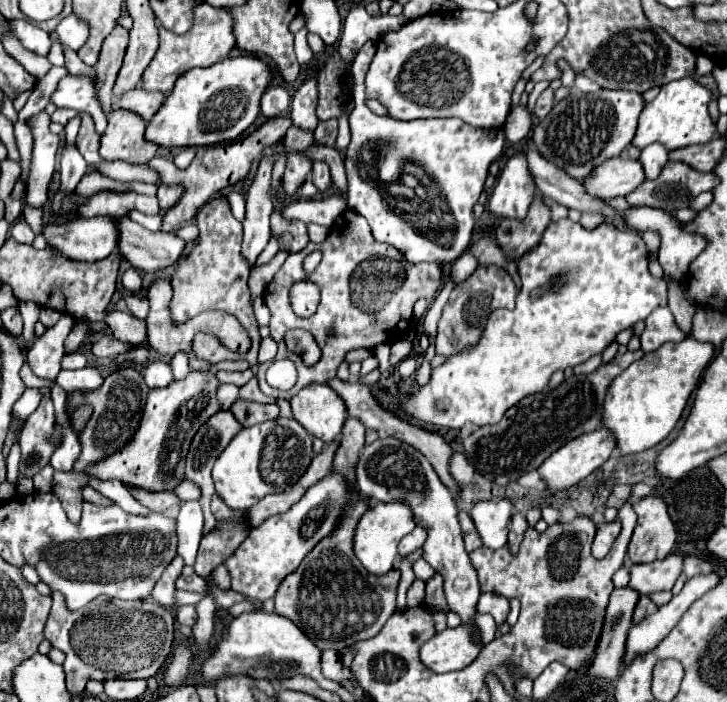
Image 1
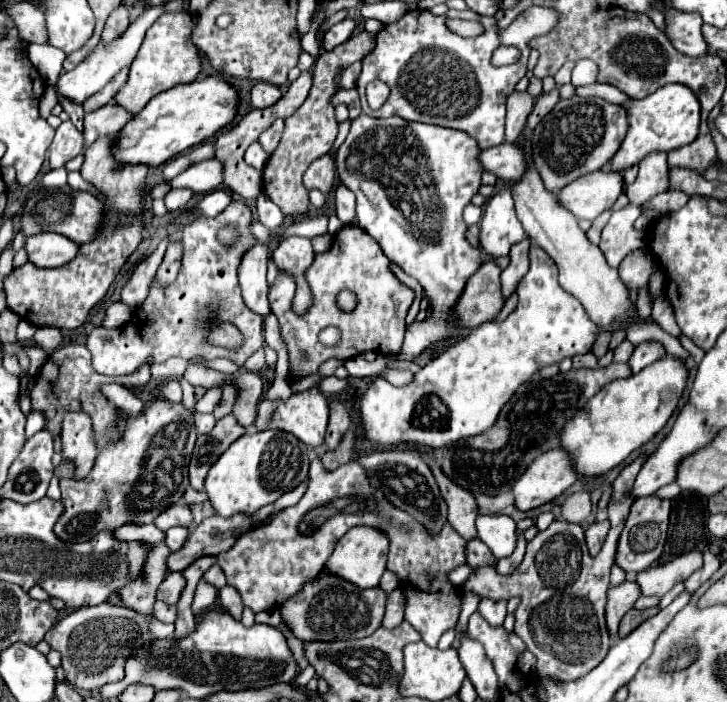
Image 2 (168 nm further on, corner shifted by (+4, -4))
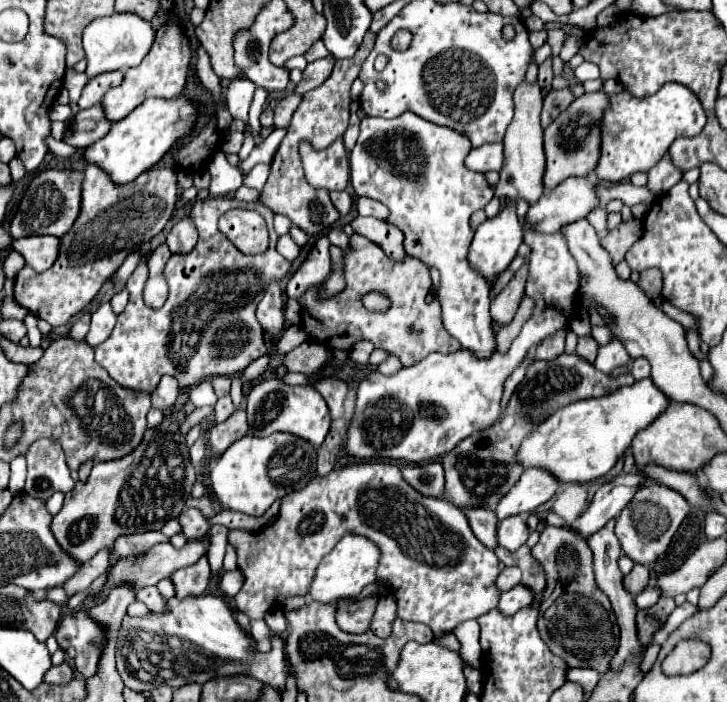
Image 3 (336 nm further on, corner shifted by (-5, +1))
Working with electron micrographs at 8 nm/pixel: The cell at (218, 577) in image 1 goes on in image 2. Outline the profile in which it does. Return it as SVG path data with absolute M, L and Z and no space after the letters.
M224 586L224 588L218 590L218 598L220 598L220 602L222 602L222 608L224 608L232 618L240 620L242 610L244 610L242 600L240 600L240 594L238 594L232 586Z

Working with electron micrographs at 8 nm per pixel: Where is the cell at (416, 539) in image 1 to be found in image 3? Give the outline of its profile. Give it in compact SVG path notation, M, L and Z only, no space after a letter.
M357 461L347 467L333 469L325 477L315 475L305 489L287 495L281 503L279 519L261 533L229 531L229 543L237 553L237 567L245 577L241 591L235 595L237 609L251 619L263 619L269 609L281 607L285 599L307 595L317 565L347 533L365 535L379 545L381 561L377 579L393 587L391 593L397 597L397 617L429 625L435 639L451 633L459 623L477 619L497 607L499 589L495 587L495 577L499 573L499 559L473 535L465 513L447 499L433 499L415 493L415 489L405 483L401 469L395 463Z

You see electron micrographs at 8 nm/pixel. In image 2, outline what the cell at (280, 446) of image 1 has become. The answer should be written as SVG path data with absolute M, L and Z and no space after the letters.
M264 430L254 434L244 434L212 464L204 490L210 498L214 510L230 518L234 514L254 514L266 504L278 500L284 492L294 490L308 474L308 446L282 430Z

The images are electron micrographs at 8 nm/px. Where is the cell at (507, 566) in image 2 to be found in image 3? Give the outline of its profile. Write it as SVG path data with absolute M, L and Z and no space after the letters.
M505 567L505 569L499 573L499 577L497 577L497 587L499 587L501 591L507 591L507 589L515 587L519 581L521 581L519 569L515 569L515 567Z

